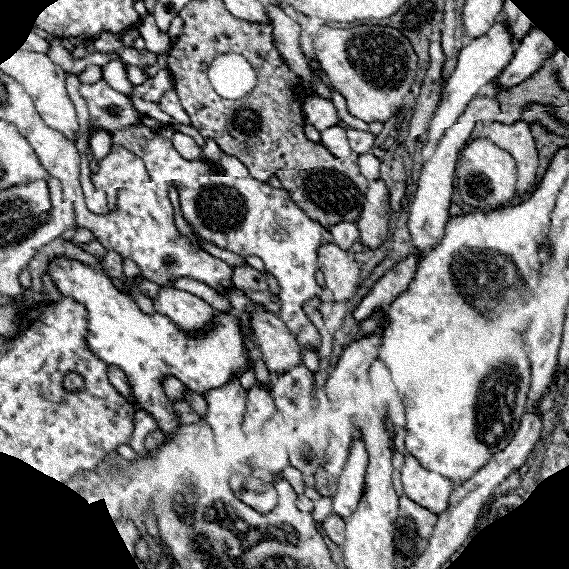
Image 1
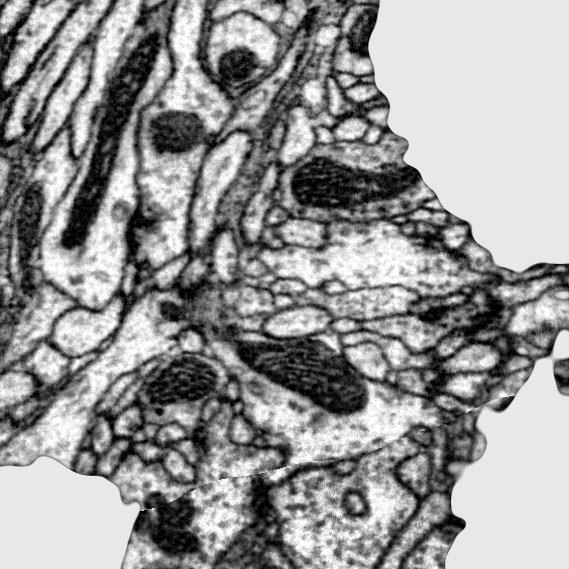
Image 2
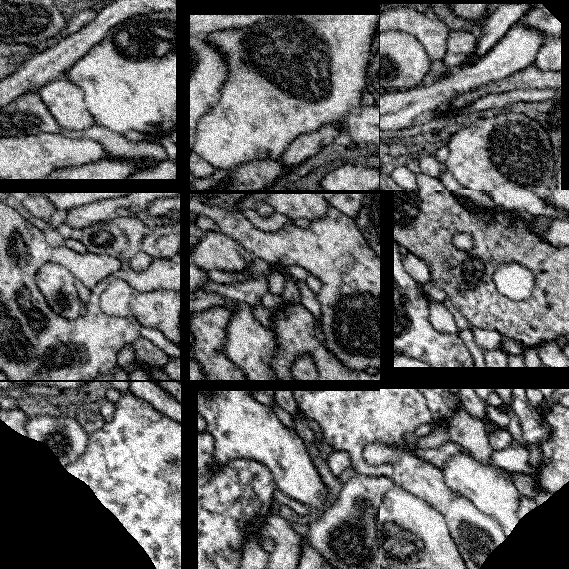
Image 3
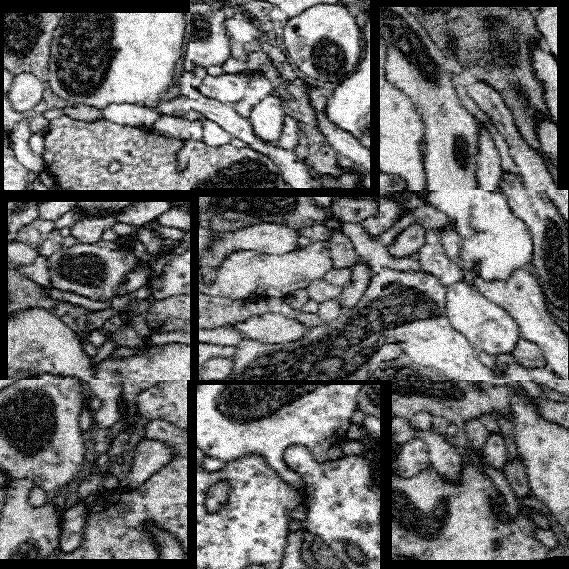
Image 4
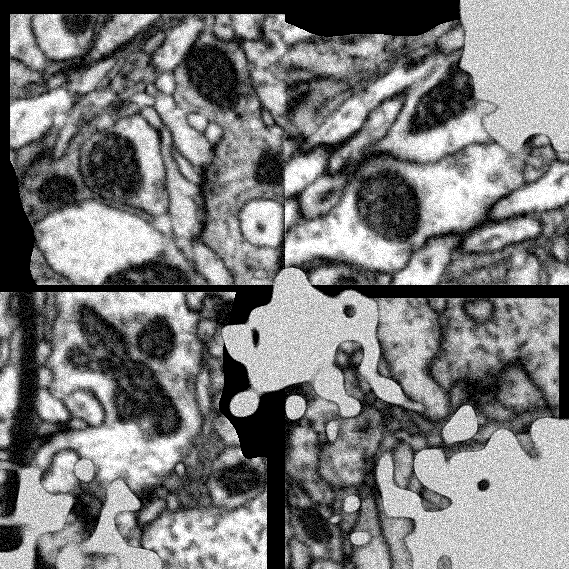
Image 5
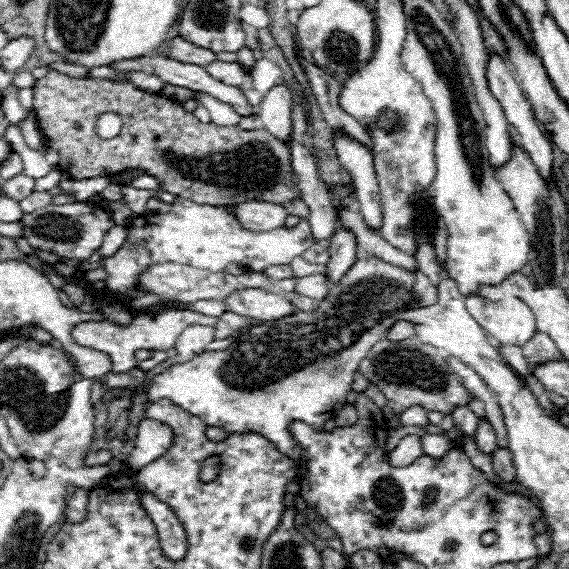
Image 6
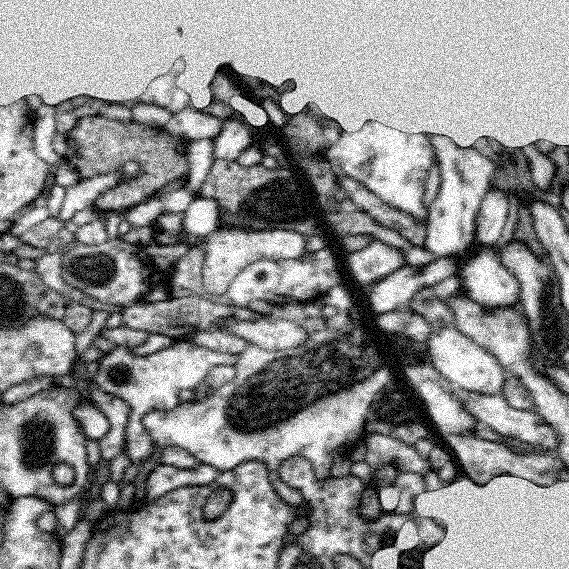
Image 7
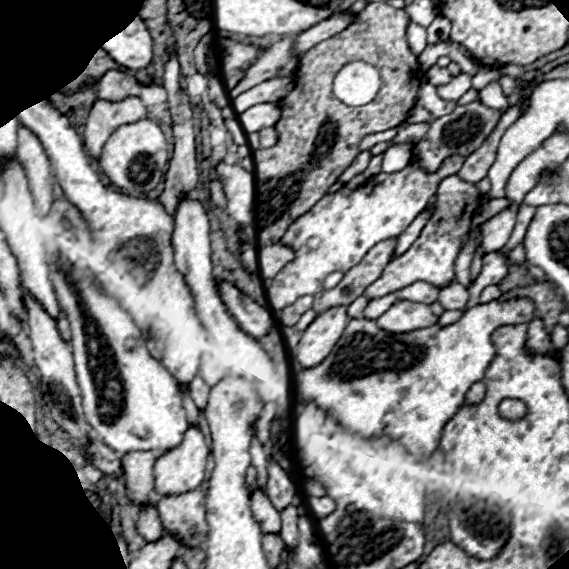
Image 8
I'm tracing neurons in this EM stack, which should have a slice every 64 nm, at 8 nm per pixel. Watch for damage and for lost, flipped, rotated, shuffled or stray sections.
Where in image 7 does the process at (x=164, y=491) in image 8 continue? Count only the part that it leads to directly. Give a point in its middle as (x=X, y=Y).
(x=471, y=369)

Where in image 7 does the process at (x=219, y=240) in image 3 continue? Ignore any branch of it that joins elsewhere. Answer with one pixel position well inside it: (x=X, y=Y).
(x=274, y=335)

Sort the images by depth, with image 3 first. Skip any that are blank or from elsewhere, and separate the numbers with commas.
3, 1, 5, 8, 2, 6, 4, 7

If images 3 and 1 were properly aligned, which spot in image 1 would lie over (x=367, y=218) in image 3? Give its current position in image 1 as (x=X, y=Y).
(x=325, y=209)

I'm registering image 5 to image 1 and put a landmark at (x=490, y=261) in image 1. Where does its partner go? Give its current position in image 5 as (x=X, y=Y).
(x=376, y=215)

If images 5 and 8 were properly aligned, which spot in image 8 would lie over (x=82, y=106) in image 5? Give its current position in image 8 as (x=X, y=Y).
(x=171, y=88)

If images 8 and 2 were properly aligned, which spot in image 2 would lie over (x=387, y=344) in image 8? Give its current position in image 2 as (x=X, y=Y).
(x=333, y=373)

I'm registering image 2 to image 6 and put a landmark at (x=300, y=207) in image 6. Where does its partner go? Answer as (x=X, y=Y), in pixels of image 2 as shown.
(x=272, y=220)

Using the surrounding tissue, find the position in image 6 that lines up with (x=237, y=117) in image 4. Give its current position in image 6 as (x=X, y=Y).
(x=245, y=100)

